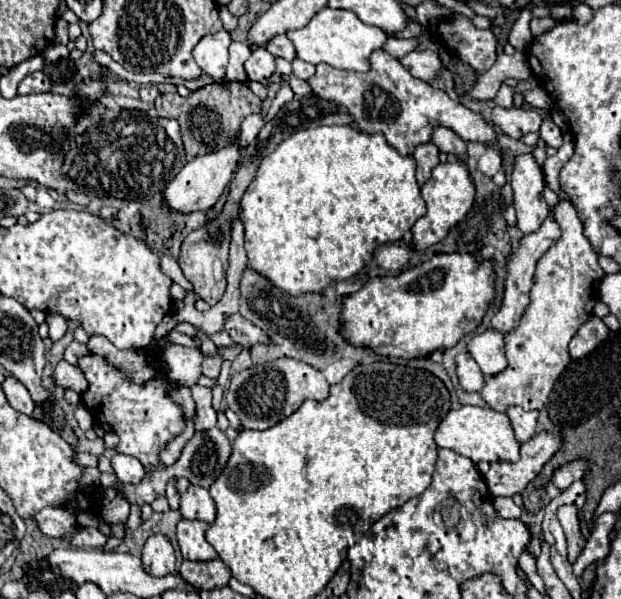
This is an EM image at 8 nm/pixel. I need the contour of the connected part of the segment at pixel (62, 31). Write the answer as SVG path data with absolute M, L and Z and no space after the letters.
M62 17L58 18L55 25L55 38L54 42L66 45L69 42L68 27L69 24Z

